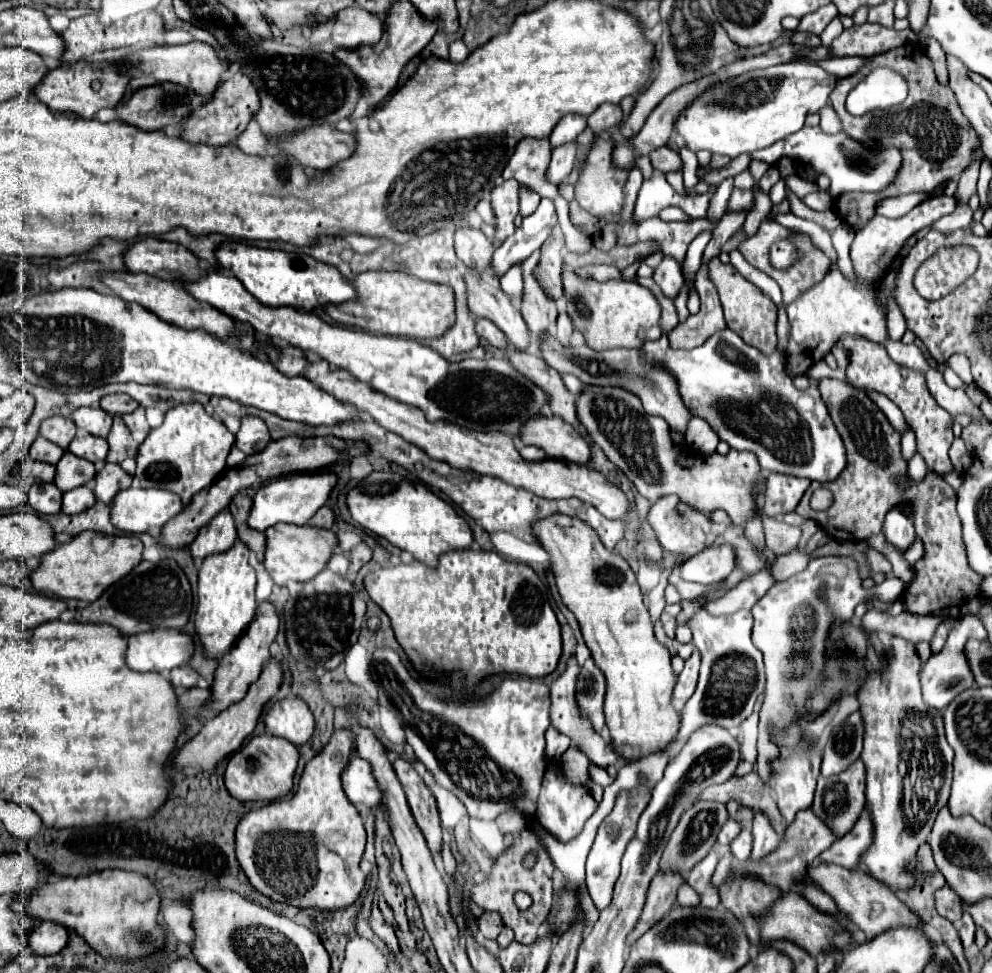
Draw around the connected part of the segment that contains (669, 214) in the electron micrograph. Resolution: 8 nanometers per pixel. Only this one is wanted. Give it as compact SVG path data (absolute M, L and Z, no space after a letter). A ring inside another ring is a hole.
M669 206L669 208L661 210L659 216L663 216L663 220L681 220L681 222L691 222L691 220L693 220L693 218L691 218L687 212L683 212L679 206Z

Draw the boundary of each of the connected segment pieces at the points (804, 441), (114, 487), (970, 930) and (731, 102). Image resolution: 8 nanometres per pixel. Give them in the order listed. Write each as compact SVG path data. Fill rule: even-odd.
M729 328L713 334L703 346L693 348L693 360L673 360L675 350L669 346L667 334L655 342L645 342L641 350L645 354L643 364L655 364L671 372L671 376L677 380L679 396L687 410L705 420L715 430L719 440L727 442L731 448L757 454L763 472L781 472L817 482L831 482L845 468L845 446L825 404L821 402L817 382L811 380L811 386L805 392L797 390L791 378L783 372L783 352L775 350L771 356L767 356L761 350L745 344Z
M103 464L93 478L93 492L97 500L111 504L113 498L131 486L131 476L119 464Z
M967 912L963 914L963 926L959 930L959 936L961 936L961 942L965 948L969 948L975 942L975 924Z
M789 62L765 70L753 70L707 86L675 120L675 132L691 152L709 150L713 154L739 156L743 152L767 148L801 130L805 116L829 104L835 76L813 62Z

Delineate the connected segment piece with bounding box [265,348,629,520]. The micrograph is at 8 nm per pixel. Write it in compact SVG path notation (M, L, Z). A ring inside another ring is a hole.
M267 348L265 354L277 366L277 370L281 374L307 376L311 382L315 382L325 392L333 394L337 400L357 406L357 410L361 414L373 416L373 420L379 422L383 428L391 430L391 432L399 434L401 438L405 438L407 442L419 446L431 458L449 462L453 468L475 470L479 474L497 476L497 478L505 480L507 484L529 490L541 498L579 498L579 500L595 506L603 516L607 516L611 520L625 520L629 514L629 500L627 500L625 492L589 466L553 460L553 458L545 458L539 462L527 462L521 458L521 454L515 448L513 438L509 434L485 434L485 432L467 430L463 426L457 426L453 422L443 422L443 420L429 422L427 416L423 414L423 410L407 406L403 402L395 402L393 398L387 398L385 394L379 394L379 390L371 390L371 386L367 386L367 382L359 382L357 378L351 378L351 374L347 374L347 370L335 370L323 360L309 362L305 358L303 350Z

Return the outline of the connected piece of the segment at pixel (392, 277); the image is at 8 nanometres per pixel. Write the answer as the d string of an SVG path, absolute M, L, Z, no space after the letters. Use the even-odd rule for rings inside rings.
M363 272L351 280L357 294L355 300L343 304L327 304L323 310L339 324L355 326L373 334L433 338L441 336L455 322L455 296L449 286L419 280L403 272Z

